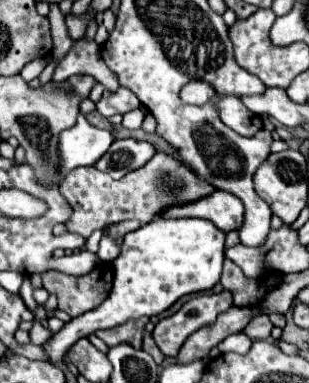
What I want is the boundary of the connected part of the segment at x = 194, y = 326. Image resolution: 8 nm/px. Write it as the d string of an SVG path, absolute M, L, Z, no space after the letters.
M231 292L197 296L181 306L181 310L169 318L157 322L153 330L153 338L163 352L165 358L175 358L179 354L183 342L199 328L207 326L217 318L217 314L229 310L233 306Z

